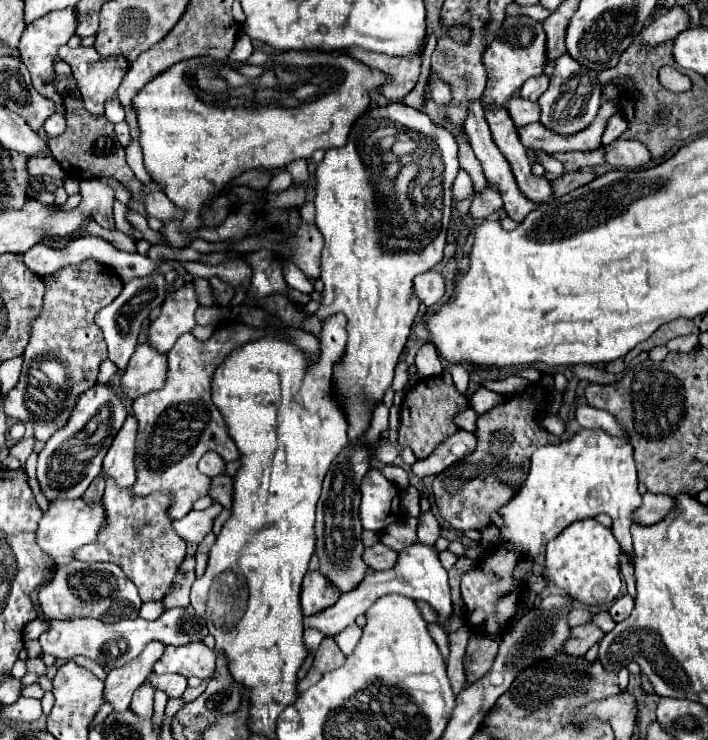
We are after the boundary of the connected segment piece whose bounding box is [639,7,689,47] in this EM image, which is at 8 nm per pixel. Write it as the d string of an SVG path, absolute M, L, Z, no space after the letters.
M673 7L669 13L657 17L655 21L647 23L647 27L643 27L643 31L639 33L641 45L657 47L669 39L675 39L675 35L679 35L679 31L687 27L687 21L689 21L687 11L681 7Z

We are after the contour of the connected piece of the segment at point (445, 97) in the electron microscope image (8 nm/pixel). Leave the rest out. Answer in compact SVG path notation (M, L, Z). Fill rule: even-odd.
M437 77L437 81L433 81L433 99L437 103L449 103L449 99L451 99L449 87L443 81L439 81L439 77Z

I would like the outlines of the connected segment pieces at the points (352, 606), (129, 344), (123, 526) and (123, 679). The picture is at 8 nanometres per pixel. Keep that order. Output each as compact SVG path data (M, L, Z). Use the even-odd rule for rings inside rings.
M415 541L411 547L405 547L399 553L395 567L391 567L387 571L369 571L361 579L361 583L355 589L343 593L341 599L333 607L329 607L313 617L305 617L305 627L315 627L325 635L337 635L345 627L353 625L355 619L359 615L363 615L363 611L367 611L379 597L383 597L387 593L399 593L399 595L405 595L405 597L415 599L415 601L427 601L439 613L441 619L447 619L453 611L451 593L449 593L449 583L447 583L447 571L439 563L437 555L439 553L433 545L425 545L425 543Z
M161 273L147 275L147 277L141 277L141 279L133 279L133 281L125 283L125 287L123 287L123 291L119 293L117 299L113 299L107 307L103 307L95 315L95 325L103 331L103 337L105 337L107 347L109 347L109 359L121 371L127 367L127 363L131 359L131 353L135 351L141 321L149 315L149 311L153 307L159 307L165 301L165 295L167 295L167 281Z
M111 479L105 481L103 531L99 531L99 541L79 547L79 551L75 551L75 559L111 561L125 571L129 581L135 583L141 601L159 601L167 595L175 573L179 571L179 563L185 559L185 541L175 535L175 531L171 531L171 519L167 517L171 499L159 493L135 497L131 489L119 489L115 483L111 483Z
M151 641L145 645L143 653L137 659L133 659L131 663L125 663L119 669L111 669L111 673L105 679L103 701L113 707L113 713L125 711L129 707L133 691L153 671L153 663L163 655L163 649L165 649L163 643Z

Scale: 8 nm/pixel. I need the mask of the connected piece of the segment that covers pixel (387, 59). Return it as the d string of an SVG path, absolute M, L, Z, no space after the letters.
M351 47L351 51L337 51L337 53L349 55L355 61L367 65L369 69L379 69L381 73L385 73L387 81L379 87L379 91L389 101L399 101L401 97L405 97L419 79L421 55L415 55L413 59L403 59L403 57L363 51L361 47Z

